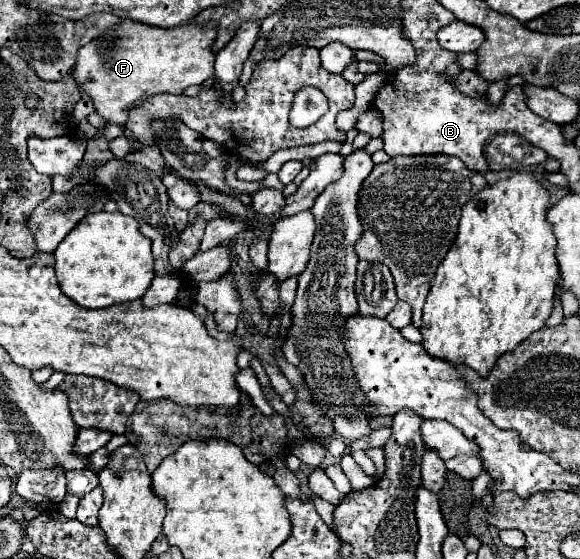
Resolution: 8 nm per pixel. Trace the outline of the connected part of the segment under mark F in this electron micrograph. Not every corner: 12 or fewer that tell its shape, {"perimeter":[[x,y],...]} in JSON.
{"perimeter":[[120,19],[72,77],[124,125],[212,79],[216,23]]}

